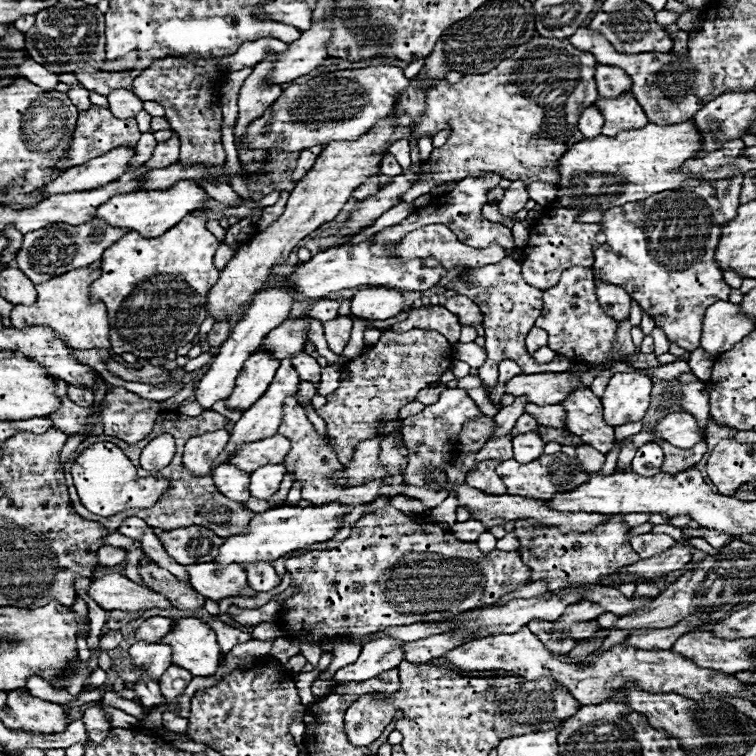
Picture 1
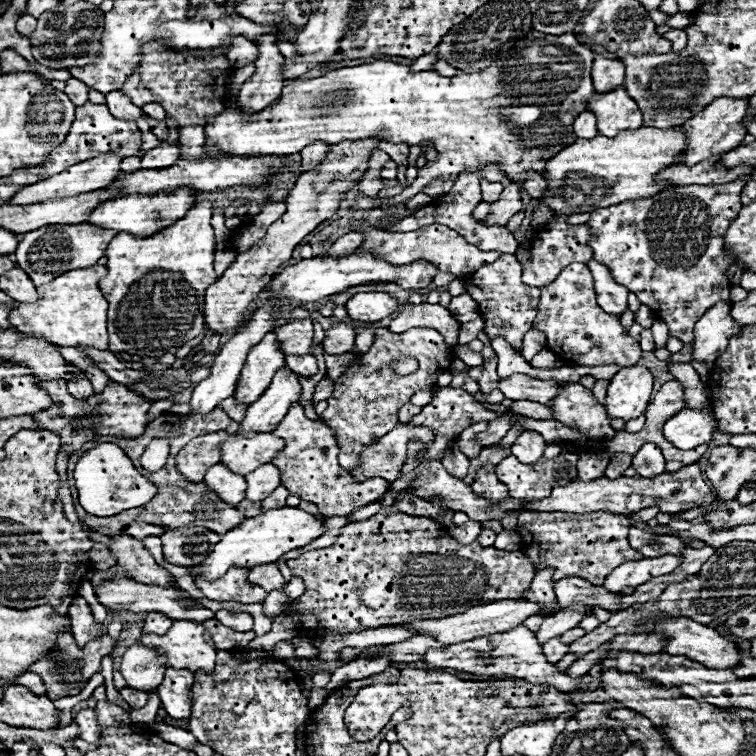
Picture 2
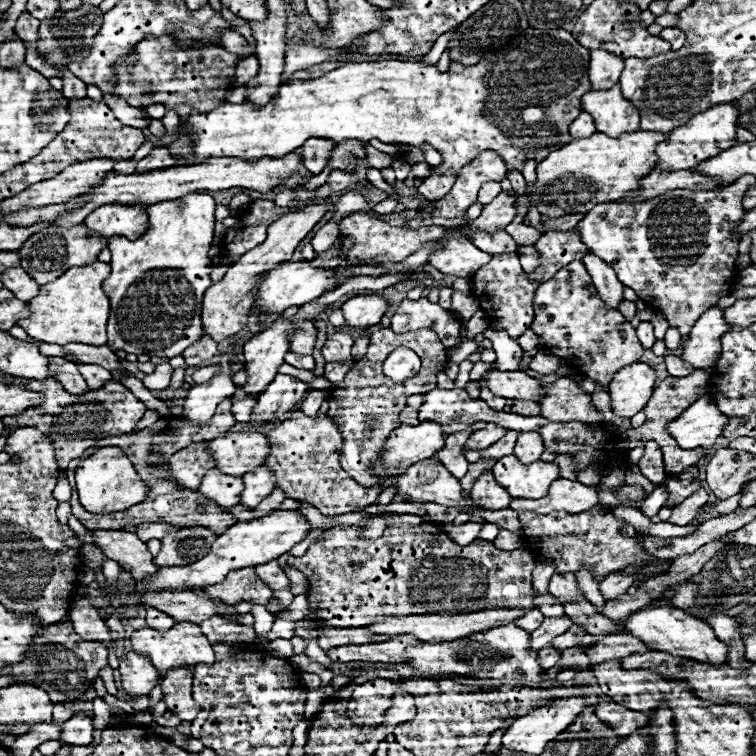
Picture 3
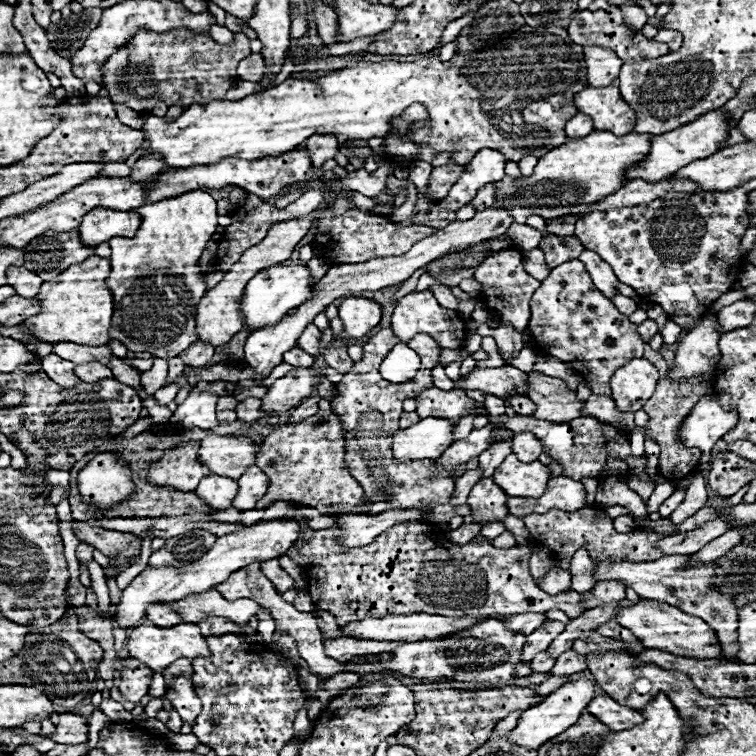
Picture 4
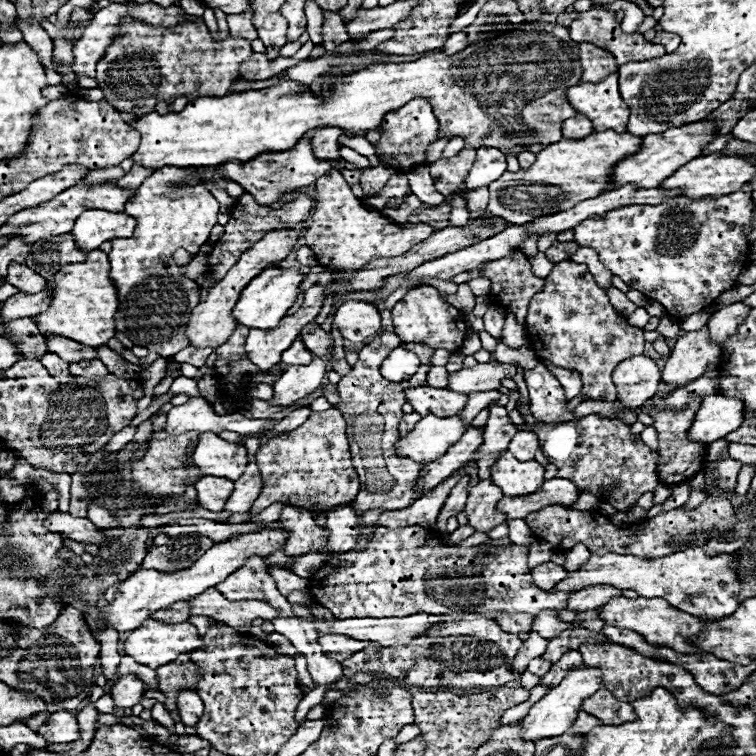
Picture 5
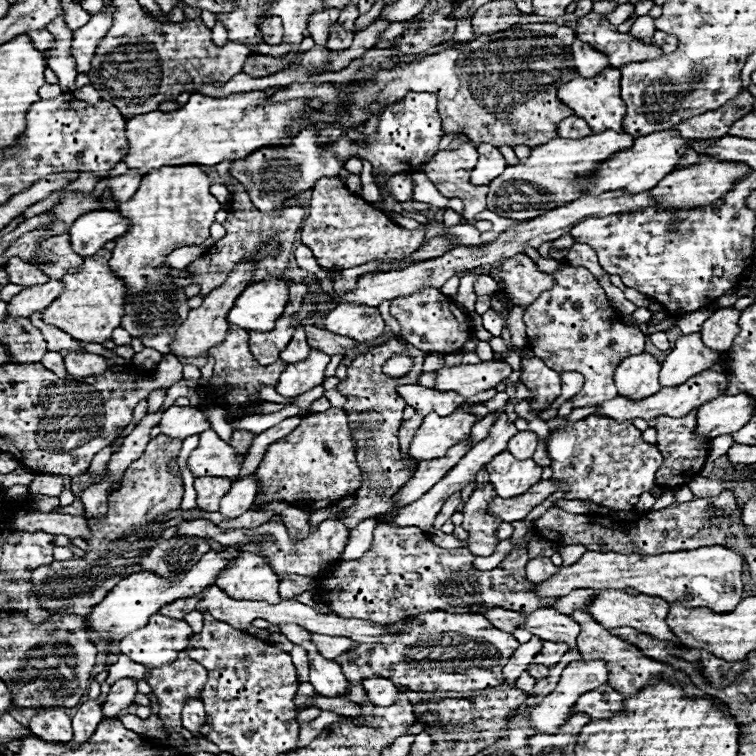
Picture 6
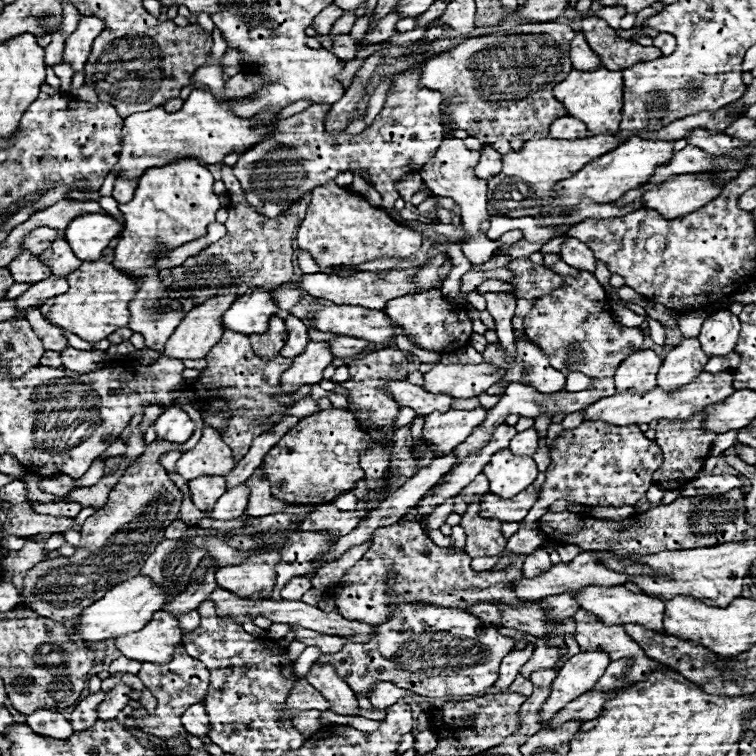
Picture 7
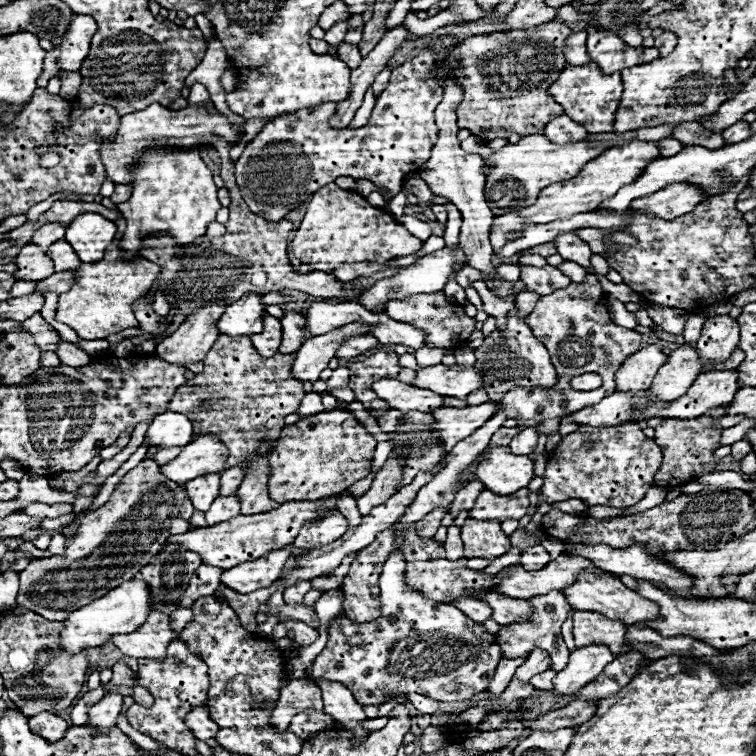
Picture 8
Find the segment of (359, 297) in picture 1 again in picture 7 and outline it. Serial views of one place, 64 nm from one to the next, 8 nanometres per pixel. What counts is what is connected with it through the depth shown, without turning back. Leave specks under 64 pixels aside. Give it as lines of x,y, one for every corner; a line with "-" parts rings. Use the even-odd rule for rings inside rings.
334,304
318,310
314,328
318,328
320,332
354,336
368,342
388,342
396,336
394,328
388,324
386,314
382,314
380,310
348,304

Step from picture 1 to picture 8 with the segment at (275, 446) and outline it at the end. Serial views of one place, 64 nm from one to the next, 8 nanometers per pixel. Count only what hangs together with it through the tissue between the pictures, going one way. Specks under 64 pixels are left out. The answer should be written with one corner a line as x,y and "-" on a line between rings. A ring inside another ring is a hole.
204,434
186,444
180,456
166,466
160,466
162,474
174,482
188,482
206,474
220,474
226,470
228,448
214,434

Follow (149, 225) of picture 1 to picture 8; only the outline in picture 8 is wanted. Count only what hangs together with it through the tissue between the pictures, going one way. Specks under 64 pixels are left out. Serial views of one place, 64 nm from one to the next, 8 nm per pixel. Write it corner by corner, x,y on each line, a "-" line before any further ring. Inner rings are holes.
80,214
66,228
66,242
82,262
102,260
104,250
116,234
116,224
100,214

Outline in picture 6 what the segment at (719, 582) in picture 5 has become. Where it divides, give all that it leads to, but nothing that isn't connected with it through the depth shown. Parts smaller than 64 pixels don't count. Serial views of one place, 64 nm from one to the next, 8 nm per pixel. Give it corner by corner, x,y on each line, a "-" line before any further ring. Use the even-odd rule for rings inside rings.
702,546
696,550
668,552
658,556
586,552
574,566
562,566
558,576
536,586
538,596
566,596
576,588
636,588
646,596
662,596
666,602
680,602
686,608
708,608
712,612
732,612
742,600
744,558
726,546

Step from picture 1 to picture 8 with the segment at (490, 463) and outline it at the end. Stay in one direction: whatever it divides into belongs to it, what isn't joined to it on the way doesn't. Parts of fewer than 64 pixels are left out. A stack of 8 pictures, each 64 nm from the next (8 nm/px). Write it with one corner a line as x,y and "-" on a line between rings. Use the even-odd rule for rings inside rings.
468,516
462,526
462,540
464,558
494,560
510,550
510,540
496,520
472,520

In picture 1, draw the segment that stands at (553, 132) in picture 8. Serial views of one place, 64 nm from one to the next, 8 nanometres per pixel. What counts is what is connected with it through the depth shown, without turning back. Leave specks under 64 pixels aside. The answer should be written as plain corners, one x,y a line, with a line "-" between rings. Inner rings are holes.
596,106
586,108
586,112
582,112
582,116
578,120
578,128
582,130
584,138
598,136
600,130
602,130
602,124
604,124
604,116
602,116
602,112

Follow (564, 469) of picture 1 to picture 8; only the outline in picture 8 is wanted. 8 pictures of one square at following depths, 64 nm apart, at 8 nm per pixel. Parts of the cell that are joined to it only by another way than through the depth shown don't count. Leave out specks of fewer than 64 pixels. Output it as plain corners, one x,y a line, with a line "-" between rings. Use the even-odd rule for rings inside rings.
508,446
492,448
488,452
486,460
480,462
480,466
476,470
476,478
482,480
490,492
500,494
500,496
510,496
510,494
514,494
520,488
526,488
530,484
530,480
534,478
534,462
528,456
516,456
516,454
512,454

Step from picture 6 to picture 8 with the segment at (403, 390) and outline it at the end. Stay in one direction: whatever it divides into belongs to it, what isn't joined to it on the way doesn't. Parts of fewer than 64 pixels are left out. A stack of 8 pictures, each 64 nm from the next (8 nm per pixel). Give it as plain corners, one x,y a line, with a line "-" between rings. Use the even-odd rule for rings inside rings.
378,380
378,384
374,384
372,388
378,396
382,396
382,400
390,404
390,408
402,412
410,412
410,410
432,412
434,408
442,408
444,404
444,396
404,384
400,380

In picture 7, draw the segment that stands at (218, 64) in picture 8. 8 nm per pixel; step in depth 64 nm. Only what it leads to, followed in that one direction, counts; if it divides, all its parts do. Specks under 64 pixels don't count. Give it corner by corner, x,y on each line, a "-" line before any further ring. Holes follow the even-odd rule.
218,28
212,32
212,38
214,38
214,50
212,50
210,60
220,60
220,58
224,56
224,52
226,52
228,44
226,44
226,40
222,38
222,32
220,32
-
206,64
206,66
202,66
194,74
194,82
208,84
212,88
212,94
216,96
216,100
224,100
224,96
222,96
224,80
222,80
222,68
218,64

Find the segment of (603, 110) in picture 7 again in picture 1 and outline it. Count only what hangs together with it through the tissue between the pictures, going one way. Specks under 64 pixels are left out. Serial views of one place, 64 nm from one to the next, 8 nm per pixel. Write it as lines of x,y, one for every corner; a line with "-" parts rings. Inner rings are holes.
624,94
618,98
598,98
594,106
598,106
600,112
604,112
604,136
614,136
622,130
638,130
648,124
646,112
632,94

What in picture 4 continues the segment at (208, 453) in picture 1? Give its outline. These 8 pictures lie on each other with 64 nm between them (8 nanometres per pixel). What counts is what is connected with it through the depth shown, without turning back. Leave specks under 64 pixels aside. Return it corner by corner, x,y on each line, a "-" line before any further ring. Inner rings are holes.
198,444
178,446
168,450
160,462
148,468
148,480
158,486
172,486
180,492
192,492
198,482
208,476
208,466
198,460

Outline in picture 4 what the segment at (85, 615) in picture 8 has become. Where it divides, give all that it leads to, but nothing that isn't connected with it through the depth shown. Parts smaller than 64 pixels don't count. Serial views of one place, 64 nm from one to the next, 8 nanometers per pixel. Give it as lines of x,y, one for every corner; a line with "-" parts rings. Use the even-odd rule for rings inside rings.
288,516
274,518
274,520
260,520
256,524
244,526
238,532
220,536
214,542
214,546
194,564
188,564
182,568
148,568
140,572
132,580
132,584
124,588
114,618
124,628
130,628
132,624
144,618
146,608
150,604
174,602
174,600
182,600
182,596
188,596
190,592
210,590
214,588
214,584
222,584
222,580
226,580
226,576
230,576
230,572
236,572
238,568
244,568
252,562
266,562
266,560
282,556
298,538
300,538
300,524
298,520
288,518

